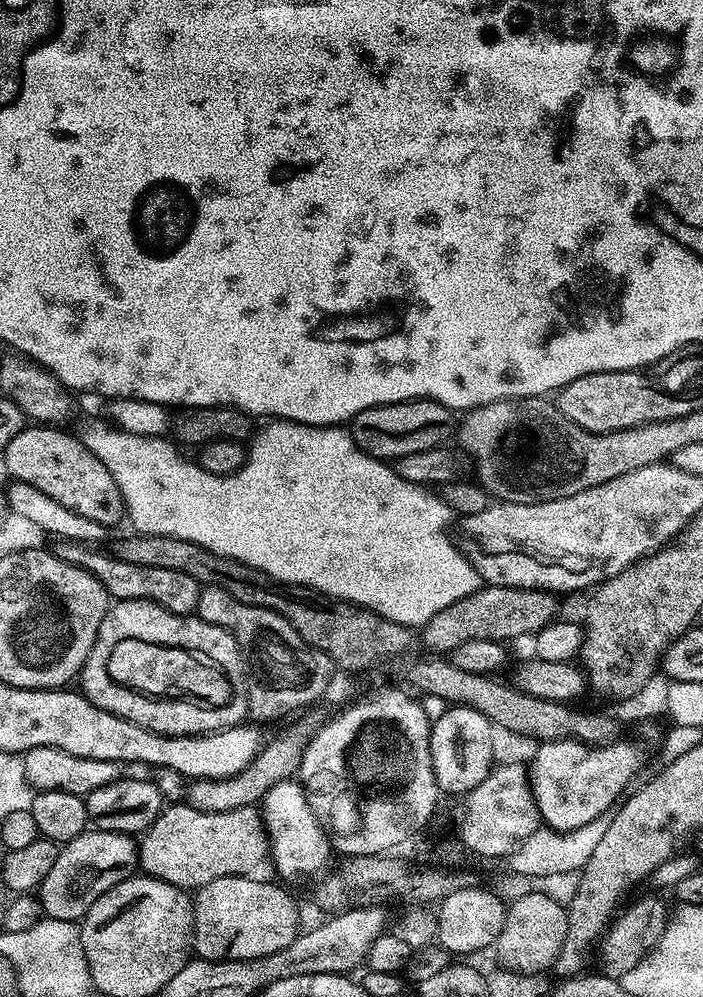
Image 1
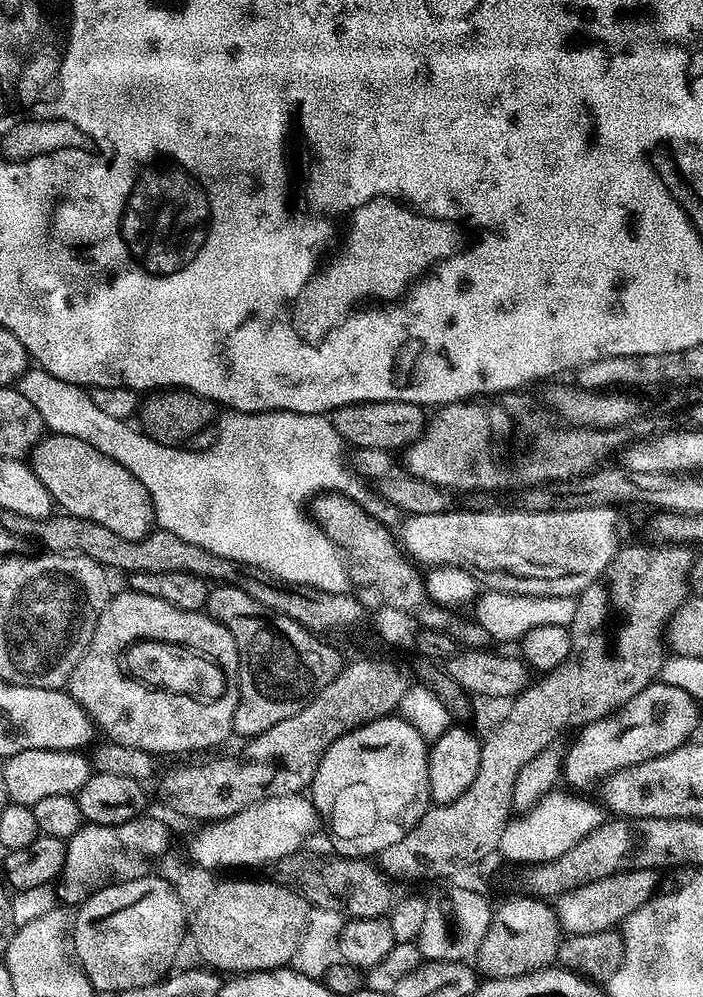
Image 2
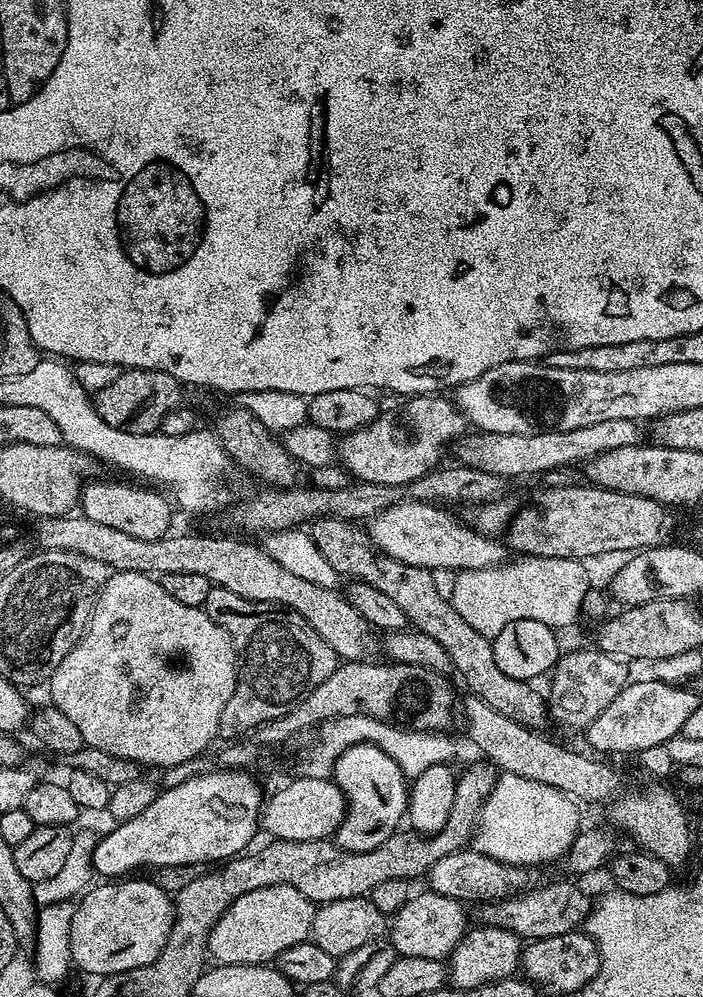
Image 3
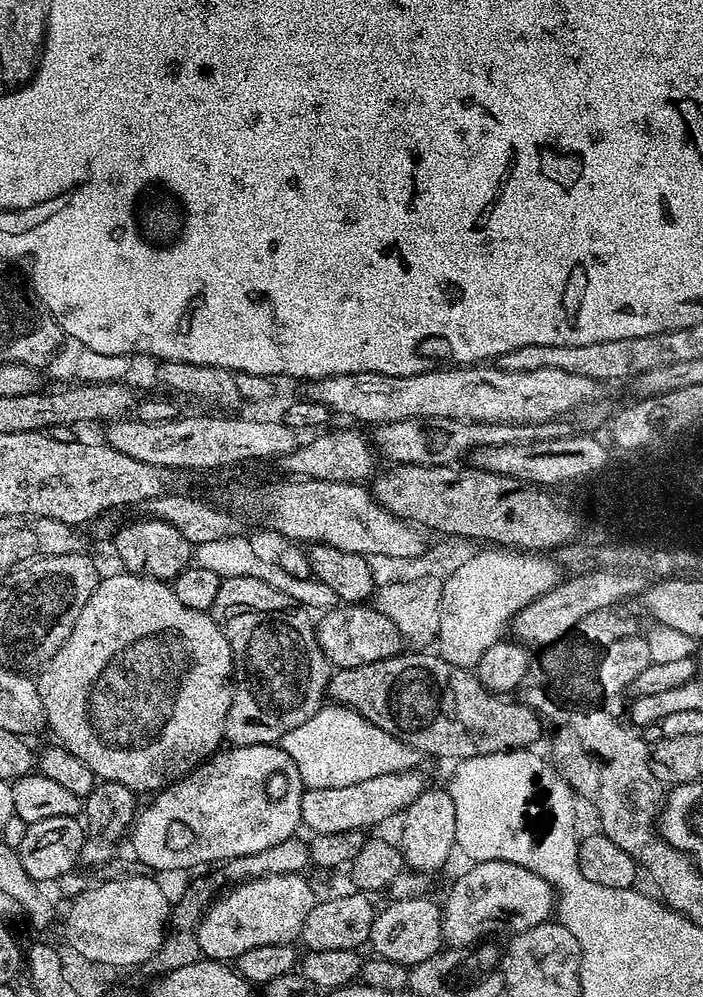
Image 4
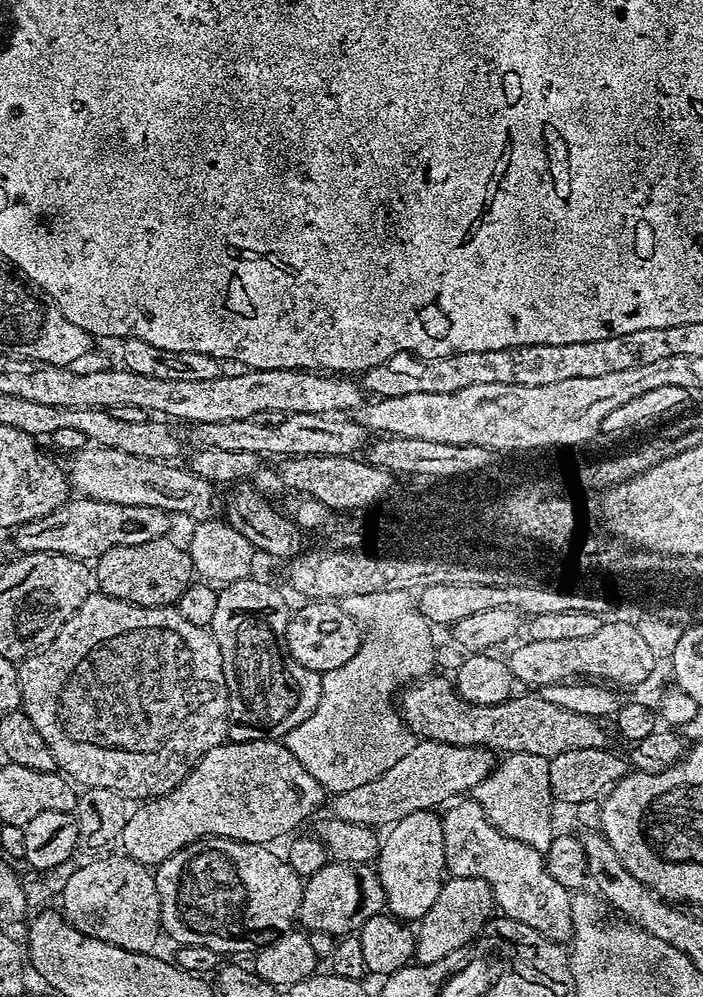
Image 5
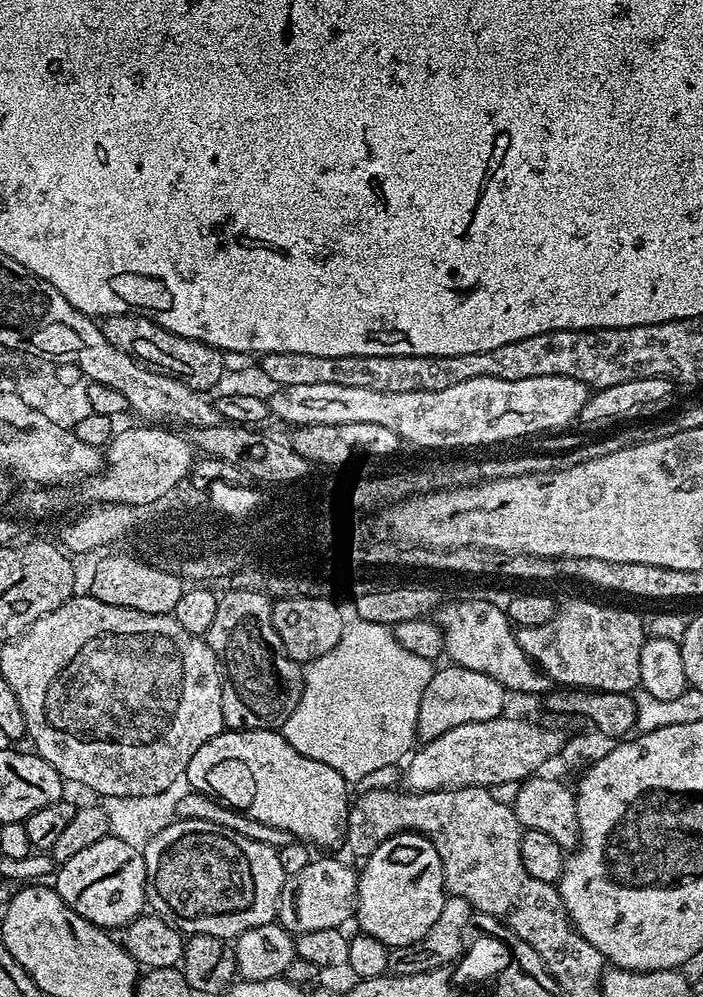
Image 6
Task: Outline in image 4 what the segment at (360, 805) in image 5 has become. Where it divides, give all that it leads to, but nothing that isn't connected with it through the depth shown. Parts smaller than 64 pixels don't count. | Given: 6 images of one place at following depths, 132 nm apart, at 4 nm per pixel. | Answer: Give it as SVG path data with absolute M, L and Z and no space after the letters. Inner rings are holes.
M409 770L407 772L395 772L394 774L378 774L378 778L366 778L366 782L354 782L354 786L338 786L330 790L321 788L309 788L302 798L302 810L300 819L303 827L309 828L309 833L325 836L326 834L338 834L339 832L358 832L368 830L371 824L380 824L388 820L392 815L403 813L404 809L422 794L426 787L424 776L420 770Z

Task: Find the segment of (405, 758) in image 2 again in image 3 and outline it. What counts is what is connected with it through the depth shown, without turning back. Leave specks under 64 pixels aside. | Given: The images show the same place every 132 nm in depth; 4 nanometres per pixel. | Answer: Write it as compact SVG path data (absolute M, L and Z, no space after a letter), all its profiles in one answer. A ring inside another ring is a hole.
M365 742L346 748L337 757L334 765L335 783L341 786L348 784L380 784L380 796L376 792L368 792L364 796L364 804L356 804L347 809L343 823L337 830L334 842L343 852L369 852L386 838L390 838L401 827L400 819L405 819L408 810L409 785L406 783L404 771L384 752L383 747L375 743Z

